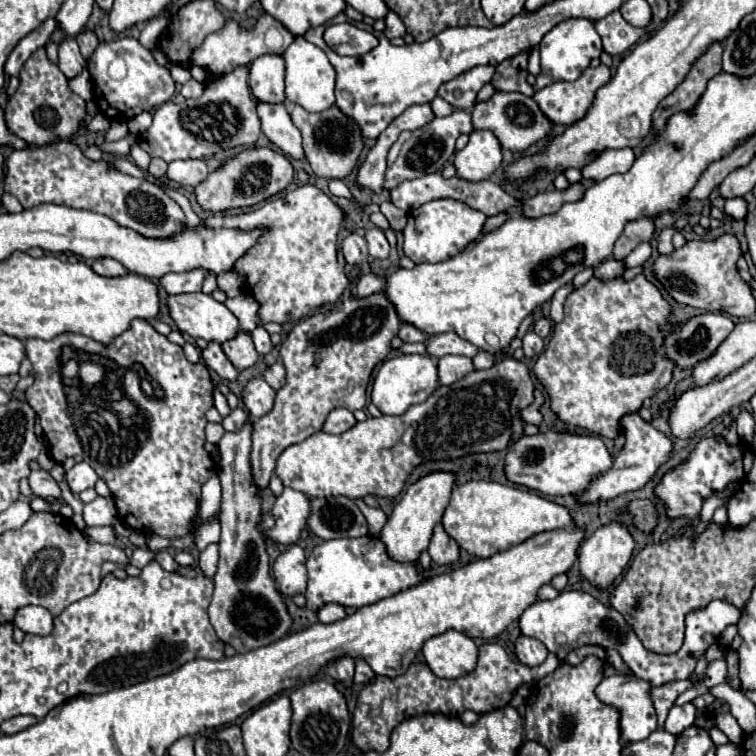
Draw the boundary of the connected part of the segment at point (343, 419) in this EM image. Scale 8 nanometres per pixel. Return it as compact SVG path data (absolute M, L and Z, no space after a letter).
M334 409L330 415L328 415L328 419L324 421L324 427L322 427L322 431L324 433L332 433L332 435L338 435L338 433L344 433L344 431L348 431L350 427L354 427L356 425L356 419L354 419L354 415L348 411L348 409Z

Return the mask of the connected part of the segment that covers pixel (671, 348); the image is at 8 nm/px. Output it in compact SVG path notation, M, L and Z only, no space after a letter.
M700 313L684 325L674 325L664 337L666 355L676 369L692 369L712 357L718 345L730 335L734 321L724 313Z

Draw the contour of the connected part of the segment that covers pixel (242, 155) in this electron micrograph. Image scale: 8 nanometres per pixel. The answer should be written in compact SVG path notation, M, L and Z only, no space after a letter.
M252 147L226 159L222 167L212 171L202 183L194 187L194 195L198 205L204 211L218 213L218 211L234 209L234 207L258 205L264 199L284 191L292 183L292 179L294 179L294 167L286 155L272 149L264 149L264 147L256 147L256 149Z

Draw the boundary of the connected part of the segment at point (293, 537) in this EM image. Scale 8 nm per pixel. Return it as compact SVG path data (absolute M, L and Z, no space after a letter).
M284 489L274 503L272 515L276 519L276 525L268 529L266 535L284 545L298 543L310 515L310 499L300 491Z

